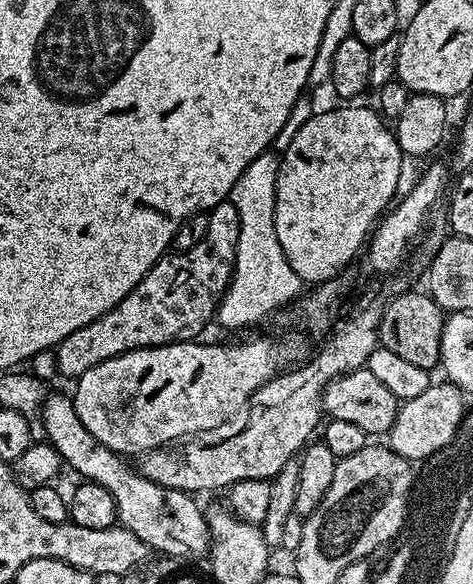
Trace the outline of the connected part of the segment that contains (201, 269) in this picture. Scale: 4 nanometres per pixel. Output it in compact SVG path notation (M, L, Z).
M230 201L216 204L208 212L208 232L204 232L204 240L196 244L196 248L188 248L181 252L167 253L151 270L120 300L118 306L113 306L102 318L97 318L84 328L76 328L72 336L68 336L53 351L57 373L70 380L78 379L96 364L108 360L112 356L120 356L129 350L142 350L146 346L166 346L170 342L189 342L197 339L198 334L209 322L215 321L218 304L222 295L230 286L230 277L234 274L236 264L236 240L240 236L240 216Z

